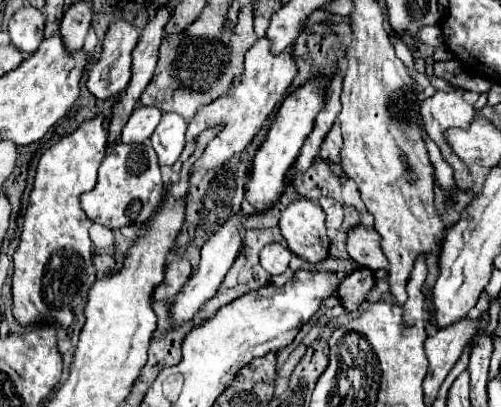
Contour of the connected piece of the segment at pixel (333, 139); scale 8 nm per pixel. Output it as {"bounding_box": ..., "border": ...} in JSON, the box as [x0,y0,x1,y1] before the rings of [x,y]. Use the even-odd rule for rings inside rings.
{"bounding_box":[319,122,343,162],"border":[[[335,122],[333,128],[329,130],[329,134],[327,134],[325,140],[323,140],[319,158],[325,160],[325,162],[339,162],[339,150],[341,150],[341,146],[343,146],[343,138],[341,138],[339,124]]]}

